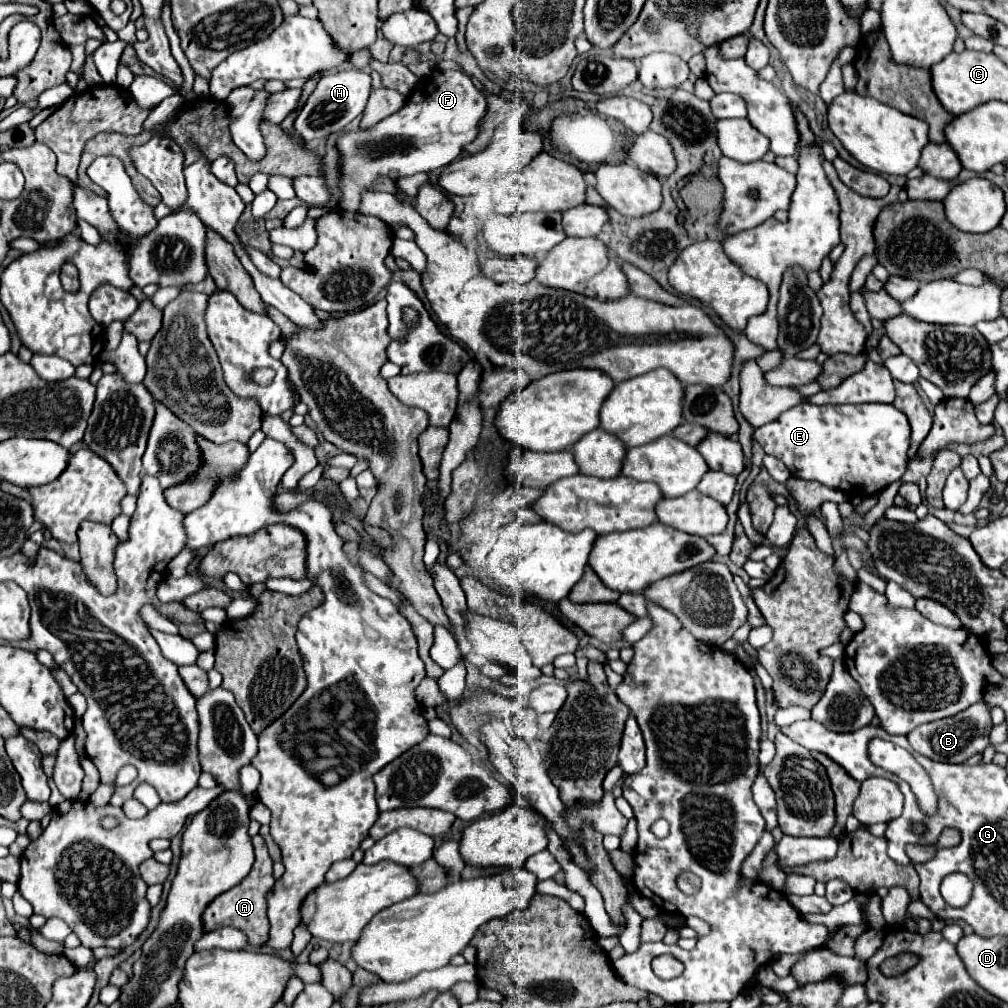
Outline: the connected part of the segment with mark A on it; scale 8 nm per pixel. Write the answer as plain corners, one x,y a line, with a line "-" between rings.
259,834
253,838
253,846
255,846
255,864
253,864
251,872
247,874
247,878
243,878
243,882
239,882
237,886
233,886
225,894
221,894
213,902
209,902
209,906
205,908
205,914
203,914
203,926
205,926
205,932
213,932
213,930
219,930
225,926
233,926
247,936
249,946
263,946
269,940
267,892
273,888
275,880
271,876
273,862
267,854
265,840

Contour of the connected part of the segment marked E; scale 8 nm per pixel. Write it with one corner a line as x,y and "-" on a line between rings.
803,402
785,410
775,422
755,430
755,440
767,454
785,462
793,478
817,480
825,486
841,490
849,496
879,494
885,486
899,480
907,470
909,450
909,422
893,404
809,404

